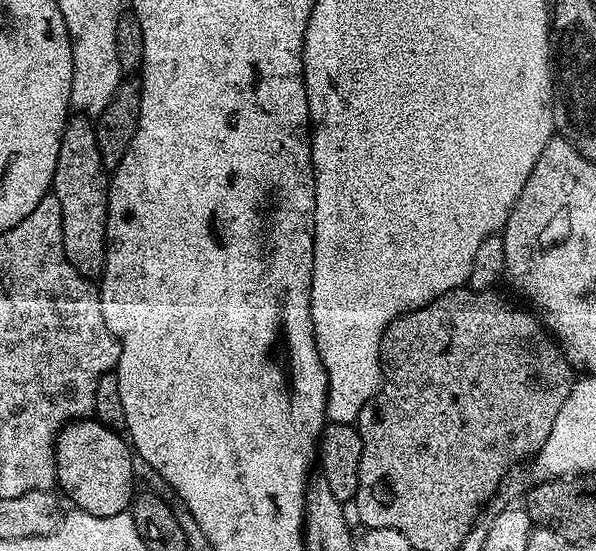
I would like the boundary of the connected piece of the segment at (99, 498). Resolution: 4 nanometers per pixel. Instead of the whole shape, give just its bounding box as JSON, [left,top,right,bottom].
[54,418,136,516]

